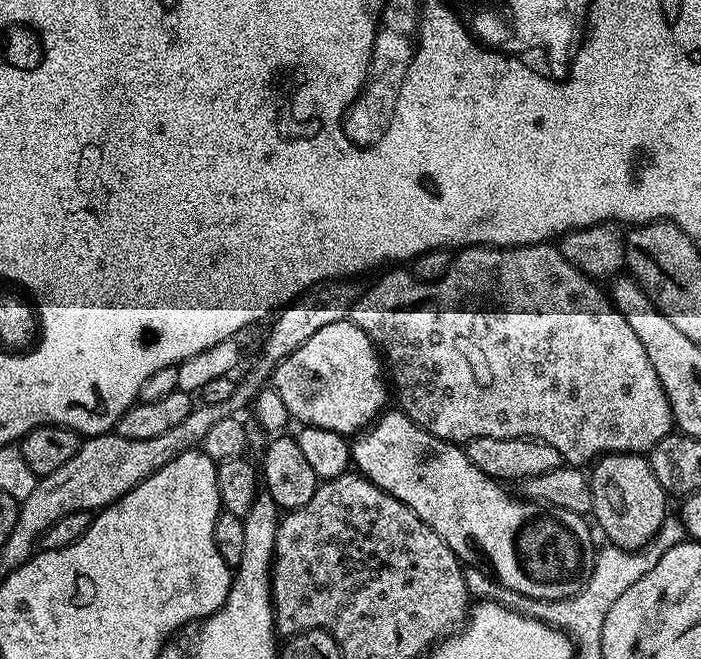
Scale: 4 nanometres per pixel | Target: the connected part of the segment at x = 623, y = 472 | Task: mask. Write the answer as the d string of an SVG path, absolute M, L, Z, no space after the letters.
M609 452L599 457L591 465L588 485L592 495L591 515L596 516L601 530L608 535L609 545L633 550L646 546L669 515L669 493L665 492L658 478L654 478L647 455Z

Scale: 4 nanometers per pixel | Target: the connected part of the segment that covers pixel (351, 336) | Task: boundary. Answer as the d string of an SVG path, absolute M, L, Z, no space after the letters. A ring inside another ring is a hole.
M349 318L322 326L276 367L270 380L278 394L282 394L293 421L341 434L356 434L385 411L383 375L382 357L376 345Z

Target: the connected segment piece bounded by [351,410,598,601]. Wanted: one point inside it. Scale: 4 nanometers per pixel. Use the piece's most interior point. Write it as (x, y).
(546, 553)

